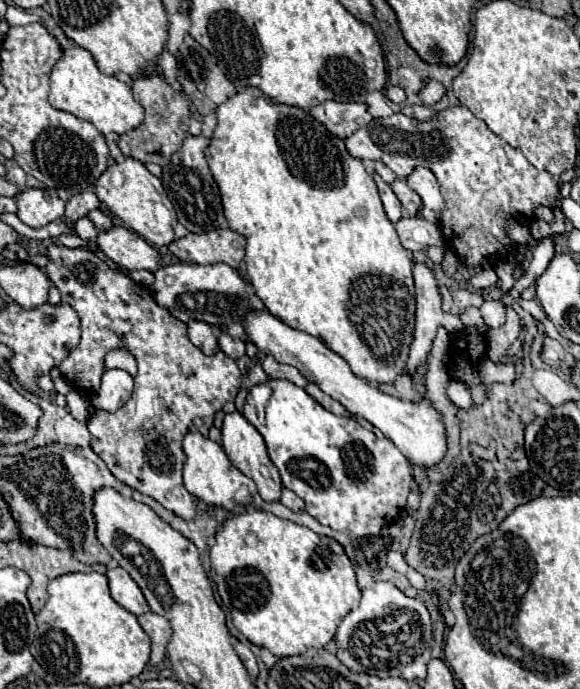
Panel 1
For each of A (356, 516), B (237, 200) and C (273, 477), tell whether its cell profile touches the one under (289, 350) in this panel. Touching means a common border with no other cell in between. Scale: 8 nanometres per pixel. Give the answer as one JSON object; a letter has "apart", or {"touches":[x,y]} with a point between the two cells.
{"A":{"touches":[399,449]},"B":{"touches":[325,345]},"C":"apart"}

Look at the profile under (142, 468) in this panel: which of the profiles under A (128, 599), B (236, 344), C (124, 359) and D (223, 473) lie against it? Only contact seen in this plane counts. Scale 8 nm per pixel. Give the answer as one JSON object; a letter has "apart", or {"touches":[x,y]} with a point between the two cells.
{"A":"apart","B":{"touches":[226,355]},"C":{"touches":[127,351]},"D":{"touches":[185,460]}}

